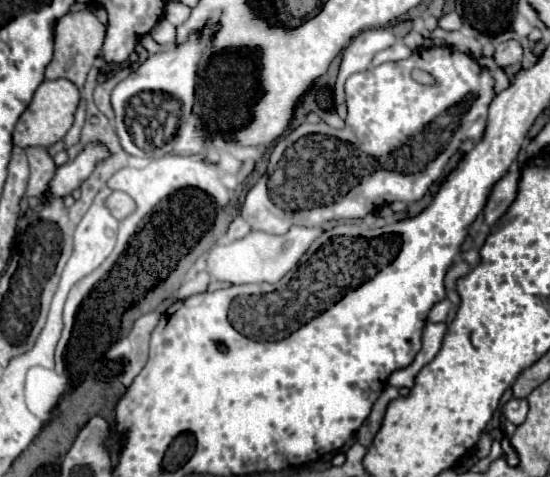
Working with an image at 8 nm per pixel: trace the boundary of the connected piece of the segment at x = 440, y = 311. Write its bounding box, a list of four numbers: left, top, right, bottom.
[429,299,451,323]

